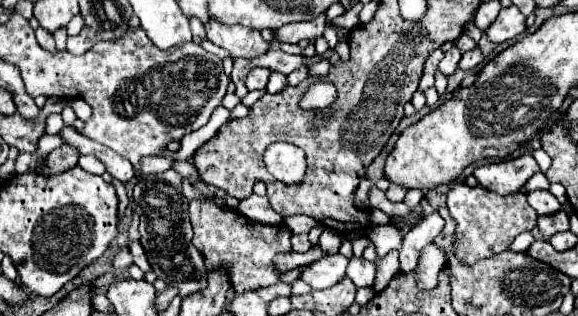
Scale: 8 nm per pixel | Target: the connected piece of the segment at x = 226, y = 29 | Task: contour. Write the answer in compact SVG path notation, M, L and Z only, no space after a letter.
M210 19L210 23L206 25L206 35L214 45L220 45L230 51L234 59L254 59L272 49L272 45L262 39L260 31L240 25L220 25L214 19Z

